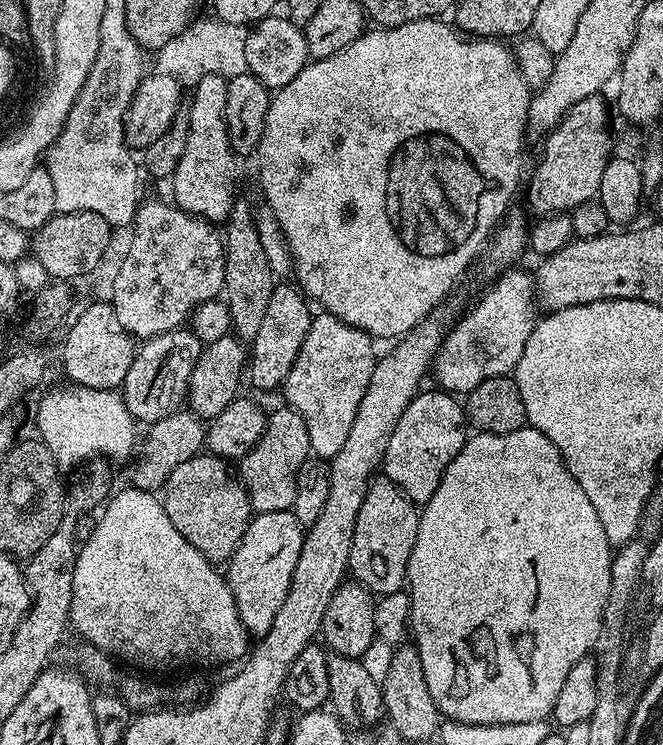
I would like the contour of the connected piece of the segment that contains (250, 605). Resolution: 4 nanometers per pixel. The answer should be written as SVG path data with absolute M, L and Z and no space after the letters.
M290 510L255 513L248 523L246 534L242 534L236 553L227 561L228 585L234 594L244 628L253 637L267 634L270 626L274 626L274 618L278 618L278 610L282 610L282 602L286 602L286 594L294 578L294 566L302 554L305 531Z

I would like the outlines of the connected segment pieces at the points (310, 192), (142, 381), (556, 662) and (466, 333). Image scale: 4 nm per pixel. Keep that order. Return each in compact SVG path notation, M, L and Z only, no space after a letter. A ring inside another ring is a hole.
M433 18L406 22L393 28L373 27L338 54L312 60L292 81L286 82L286 86L275 89L268 102L258 149L260 188L268 203L265 204L267 211L276 217L276 226L288 244L295 283L309 301L317 300L323 311L373 338L404 336L415 324L441 307L444 295L459 282L460 275L471 266L480 247L482 252L494 229L513 207L512 199L516 196L520 171L524 168L524 136L533 93L519 70L513 49L496 38L473 38L444 22Z
M177 330L160 334L143 341L137 347L136 357L130 362L130 370L126 370L126 378L122 385L124 405L126 410L130 410L133 420L144 426L151 426L154 422L169 416L171 412L181 411L185 407L190 374L194 370L196 359L200 357L201 347L199 338L191 330Z
M525 426L514 430L510 434L490 434L489 432L476 432L465 440L462 450L454 458L454 462L448 464L448 469L442 474L442 482L438 490L430 498L430 502L423 505L420 512L420 525L418 526L418 538L414 542L414 550L410 554L408 563L407 587L412 597L411 631L414 633L414 643L421 655L422 671L425 674L426 685L429 686L430 695L434 700L441 717L456 721L457 724L513 724L514 722L538 722L548 720L552 714L554 701L562 690L562 682L566 682L566 674L570 674L571 668L578 661L585 659L593 651L598 642L599 630L602 628L603 611L606 610L607 595L610 594L611 562L613 558L613 545L608 543L606 530L602 530L602 522L598 522L598 513L586 498L582 486L570 474L570 470L564 465L560 452L537 428ZM504 558L506 562L530 562L530 558L536 558L536 562L546 562L546 566L552 566L552 570L546 570L546 582L552 580L564 580L572 584L572 596L570 597L570 612L568 616L542 616L542 612L530 612L534 606L534 572L514 572L514 578L506 578L504 570Z
M513 266L499 273L499 275L495 277L495 279L496 281L494 281L493 284L490 285L489 288L486 289L485 292L482 293L481 296L473 302L472 309L470 309L469 312L466 313L465 316L457 322L457 324L455 321L455 323L453 323L451 327L449 327L444 337L444 341L442 342L442 346L438 350L438 354L436 355L436 362L434 365L434 376L436 372L436 380L438 383L440 383L437 385L439 385L439 387L445 392L450 392L453 394L467 394L474 390L474 386L478 386L482 382L486 382L486 378L512 376L513 373L515 373L516 367L518 366L518 360L522 358L522 350L526 350L526 342L530 338L530 334L532 333L532 331L534 331L536 328L536 321L538 319L538 301L536 299L533 273L531 271L523 272L523 270L520 269L520 266Z

